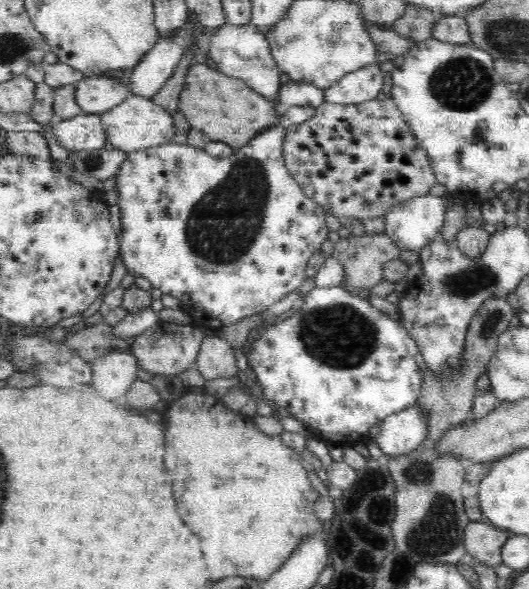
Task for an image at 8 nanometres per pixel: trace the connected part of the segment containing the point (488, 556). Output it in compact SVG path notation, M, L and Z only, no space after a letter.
M470 521L470 525L465 530L463 545L467 557L490 567L498 567L503 563L502 546L510 535L509 531L500 530L494 525L487 525L481 521L478 523Z

